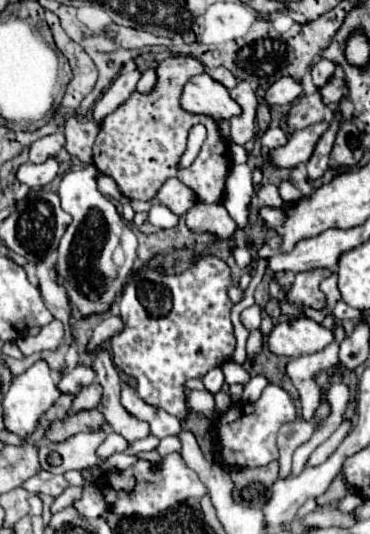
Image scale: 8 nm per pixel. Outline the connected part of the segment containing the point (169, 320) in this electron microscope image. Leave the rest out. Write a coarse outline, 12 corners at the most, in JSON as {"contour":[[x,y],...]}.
{"contour":[[201,255],[165,315],[119,301],[113,363],[145,403],[183,421],[185,381],[235,349],[231,269]]}

